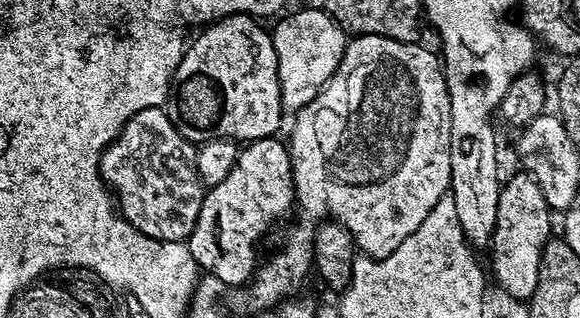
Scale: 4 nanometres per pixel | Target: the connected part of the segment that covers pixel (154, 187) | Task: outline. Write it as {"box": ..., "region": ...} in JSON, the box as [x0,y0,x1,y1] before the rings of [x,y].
{"box":[100,108,204,242],"region":[[[165,108],[145,109],[140,115],[132,115],[120,131],[120,135],[106,148],[100,159],[102,180],[110,190],[118,212],[136,231],[161,241],[185,242],[200,219],[200,207],[204,196],[204,186],[197,165],[198,150],[195,142],[184,139],[172,123]]]}

